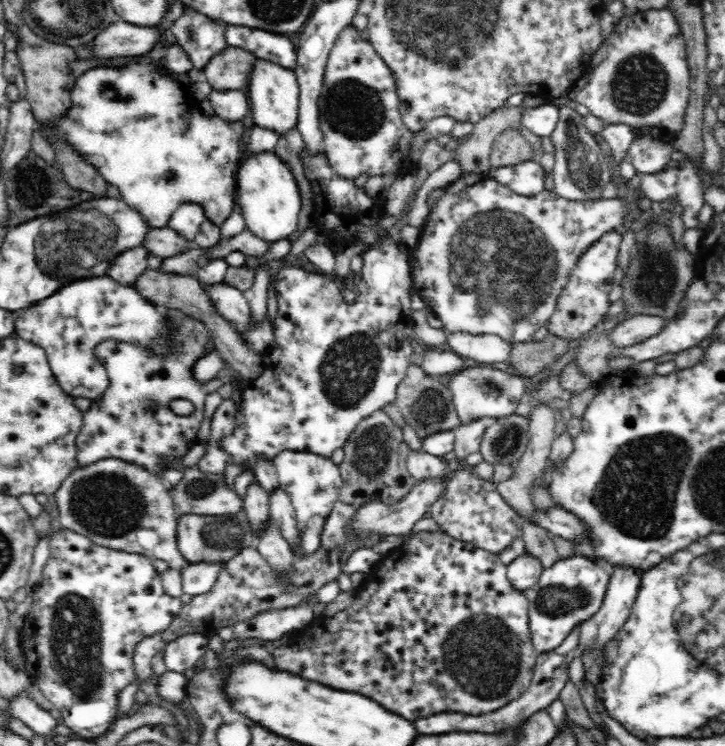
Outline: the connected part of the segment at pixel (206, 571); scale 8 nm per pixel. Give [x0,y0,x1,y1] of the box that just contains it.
[181,562,222,597]

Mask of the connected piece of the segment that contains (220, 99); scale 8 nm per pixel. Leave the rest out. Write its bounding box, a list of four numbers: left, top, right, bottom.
[207,88,251,120]

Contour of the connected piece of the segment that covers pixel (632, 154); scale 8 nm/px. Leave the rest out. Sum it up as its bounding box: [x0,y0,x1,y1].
[627,132,673,174]

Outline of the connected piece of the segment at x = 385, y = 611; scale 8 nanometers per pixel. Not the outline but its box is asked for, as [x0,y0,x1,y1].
[271,531,539,722]

